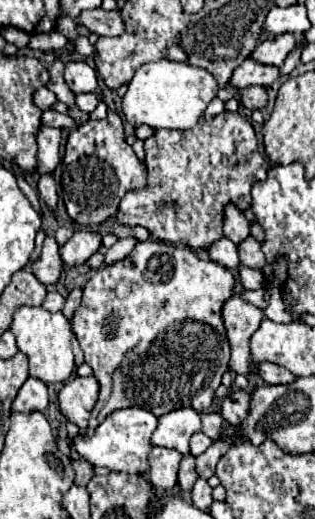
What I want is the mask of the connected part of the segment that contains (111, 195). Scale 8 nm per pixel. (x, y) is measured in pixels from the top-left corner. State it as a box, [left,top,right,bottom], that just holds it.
[61,111,147,227]

